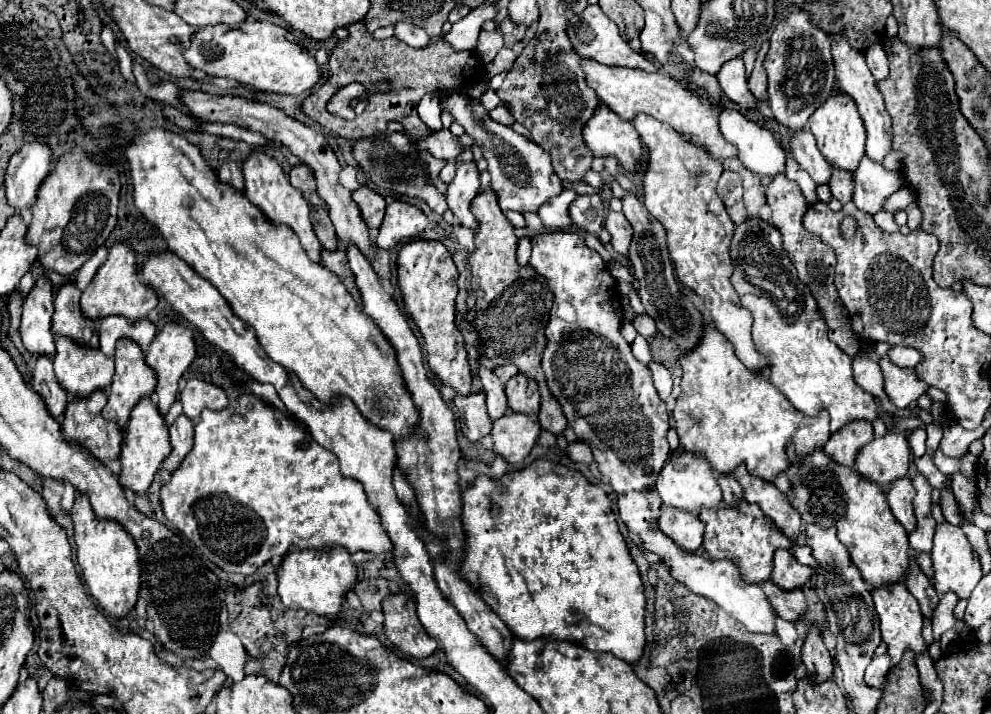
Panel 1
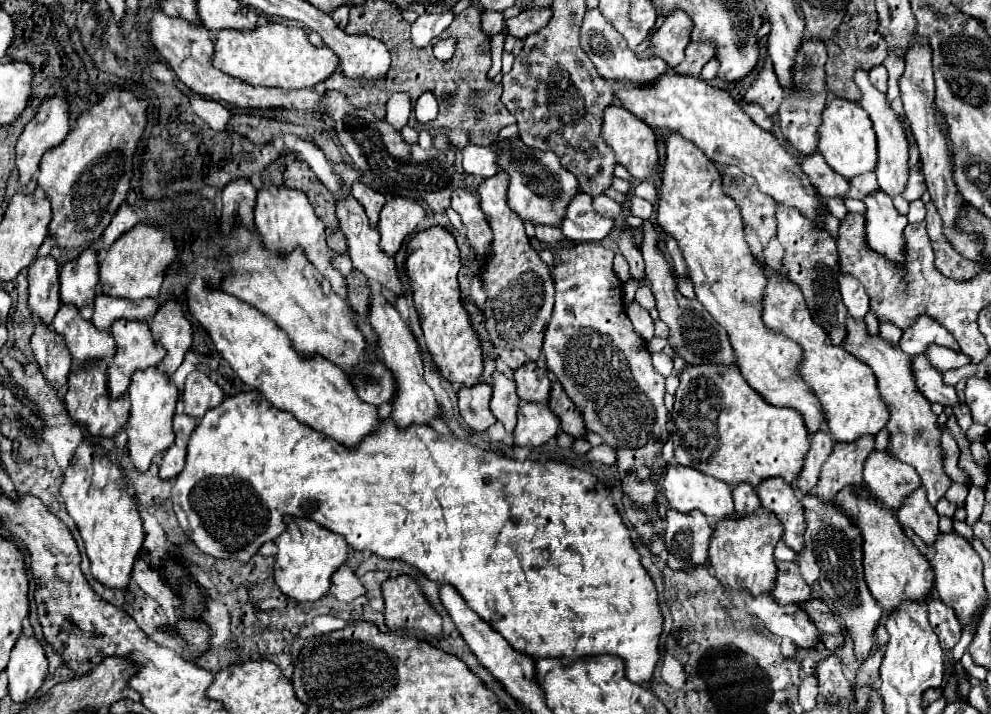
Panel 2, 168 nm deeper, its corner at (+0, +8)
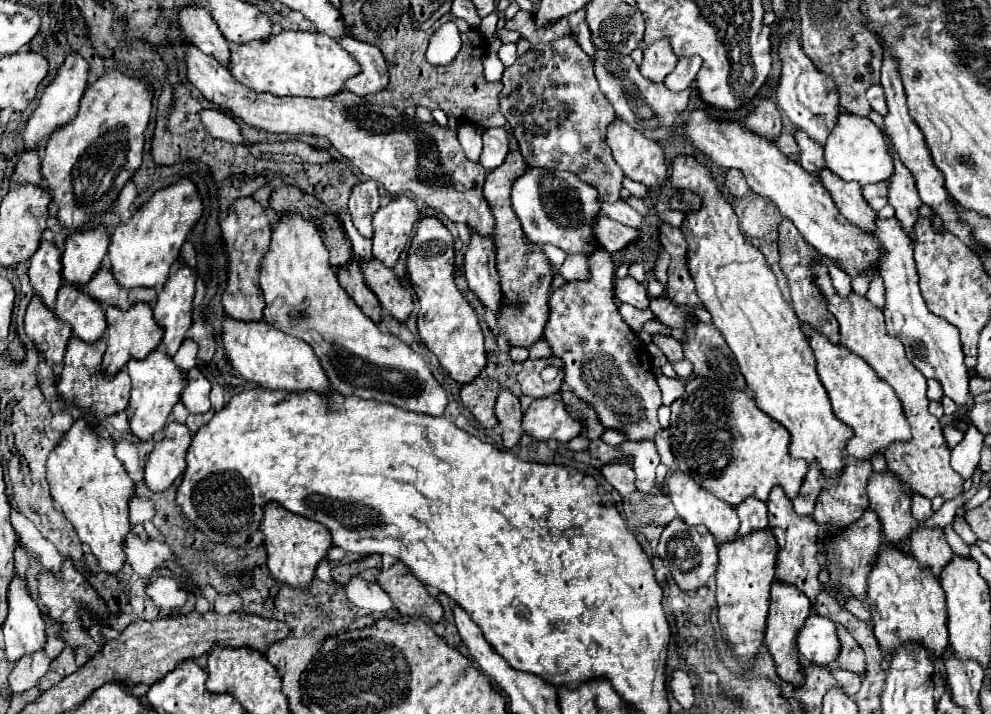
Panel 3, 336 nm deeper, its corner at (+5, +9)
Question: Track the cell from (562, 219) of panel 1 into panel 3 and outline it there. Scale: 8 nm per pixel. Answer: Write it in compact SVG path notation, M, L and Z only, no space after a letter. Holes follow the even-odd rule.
M598 215L594 219L594 237L596 241L608 251L608 253L616 253L620 249L624 249L628 243L632 243L640 233L632 227L626 227L618 221L612 221L604 215Z

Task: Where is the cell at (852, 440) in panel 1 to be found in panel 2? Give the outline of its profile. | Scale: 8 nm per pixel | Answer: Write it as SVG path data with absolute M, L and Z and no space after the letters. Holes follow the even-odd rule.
M863 436L859 442L843 444L843 448L833 448L831 456L823 464L821 478L815 486L815 494L821 502L835 502L837 492L845 486L865 486L863 464L875 446L873 436Z

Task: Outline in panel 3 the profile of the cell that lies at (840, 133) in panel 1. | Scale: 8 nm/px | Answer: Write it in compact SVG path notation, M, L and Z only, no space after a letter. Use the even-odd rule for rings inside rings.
M842 111L838 115L834 129L826 139L824 161L826 167L838 177L842 177L844 181L856 181L860 185L886 181L894 171L892 157L886 149L882 131L872 121L868 121L868 117L850 117L850 113L842 113Z

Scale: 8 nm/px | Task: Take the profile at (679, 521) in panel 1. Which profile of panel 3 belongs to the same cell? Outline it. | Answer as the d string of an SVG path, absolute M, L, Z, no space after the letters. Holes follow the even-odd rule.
M674 519L662 531L658 543L658 557L662 559L664 567L672 573L678 587L690 591L690 589L704 587L706 581L714 575L718 565L718 547L714 535L704 525L686 525L686 521Z

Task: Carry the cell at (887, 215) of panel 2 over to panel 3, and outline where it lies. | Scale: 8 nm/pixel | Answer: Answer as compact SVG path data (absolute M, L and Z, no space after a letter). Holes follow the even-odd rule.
M876 217L876 227L870 231L872 237L882 241L882 249L886 249L886 257L882 257L880 275L886 287L886 329L890 335L898 337L906 347L908 359L922 371L926 379L936 379L942 383L944 395L950 397L954 403L972 405L972 397L968 395L968 369L964 365L964 353L960 347L958 329L950 325L946 319L932 315L920 295L918 287L918 273L914 263L914 245L908 233L902 229L896 217L880 219Z

